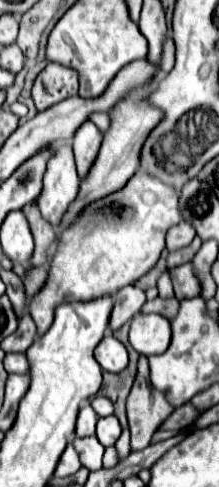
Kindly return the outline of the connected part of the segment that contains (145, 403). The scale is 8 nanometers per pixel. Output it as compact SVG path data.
M139 358L139 370L131 394L127 398L127 418L131 428L131 450L143 450L151 446L153 434L161 424L173 414L173 406L167 402L165 394L155 390L149 382L147 358Z

